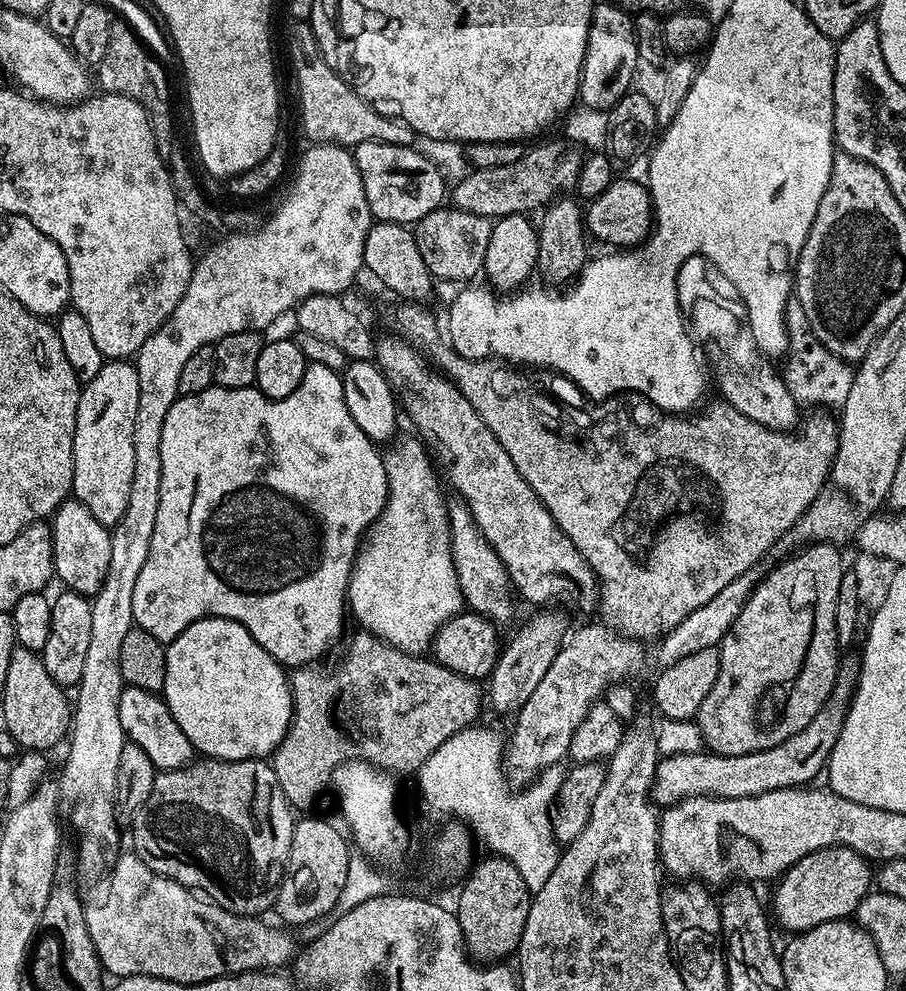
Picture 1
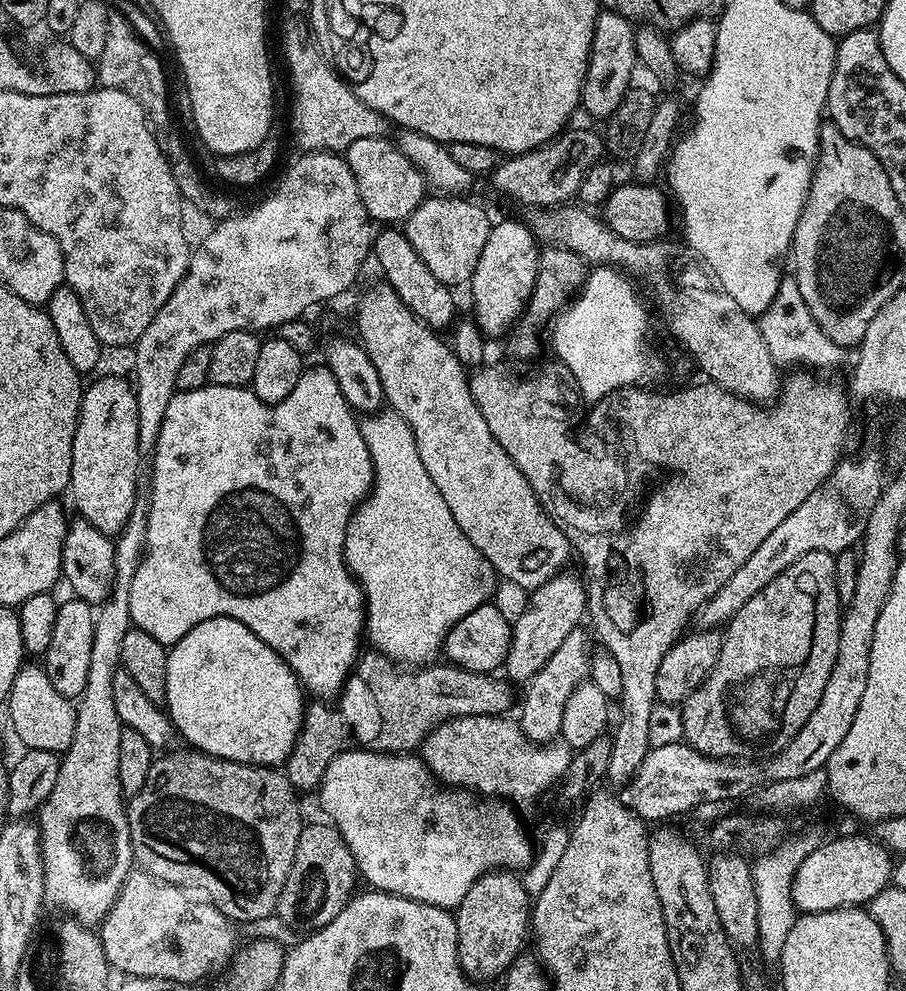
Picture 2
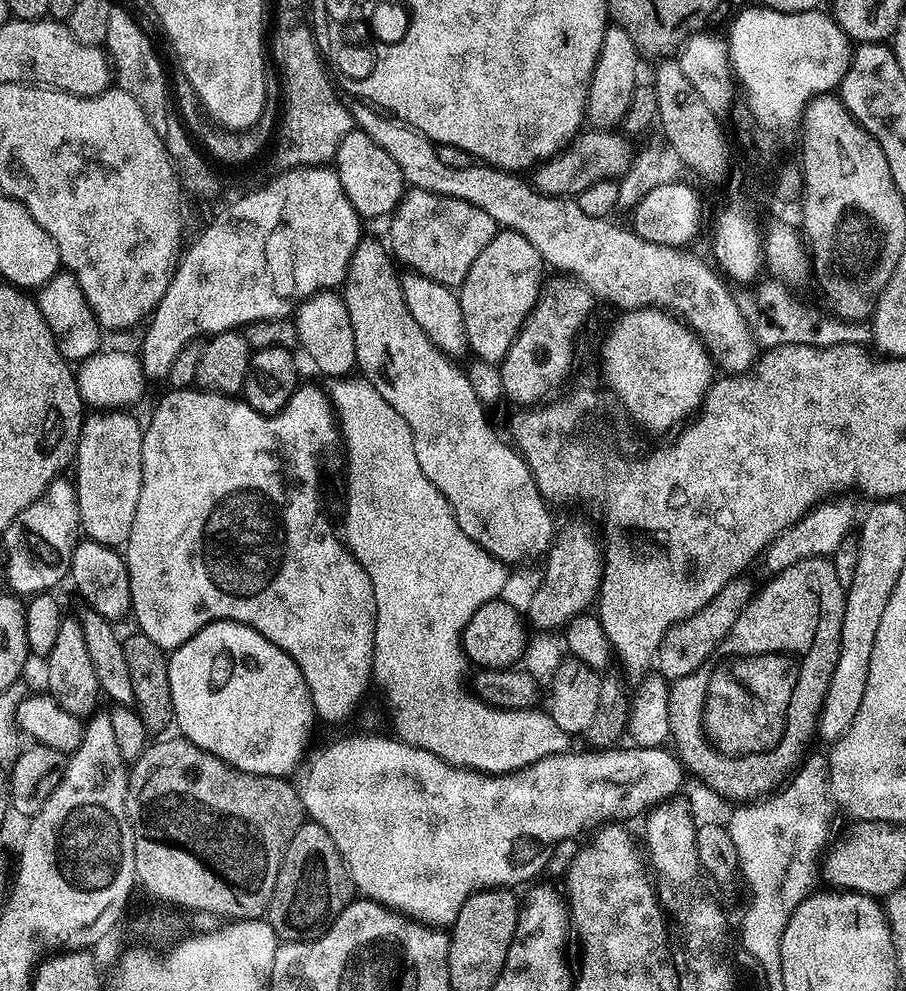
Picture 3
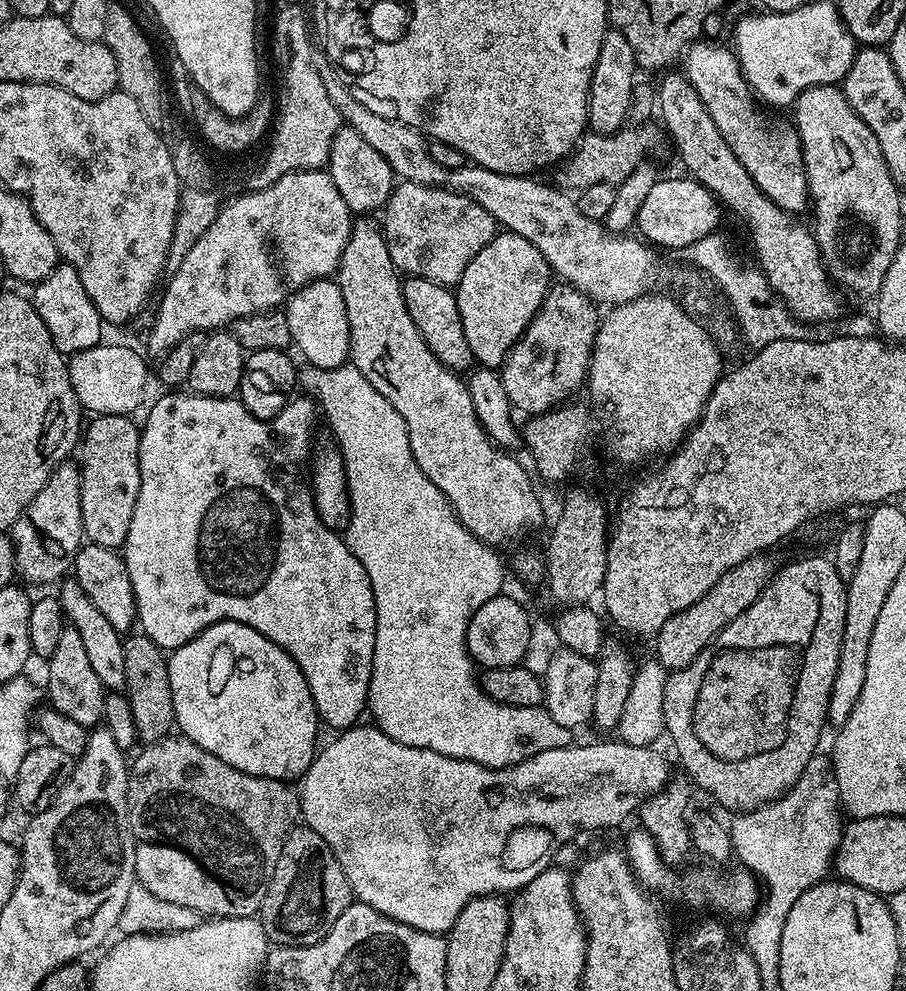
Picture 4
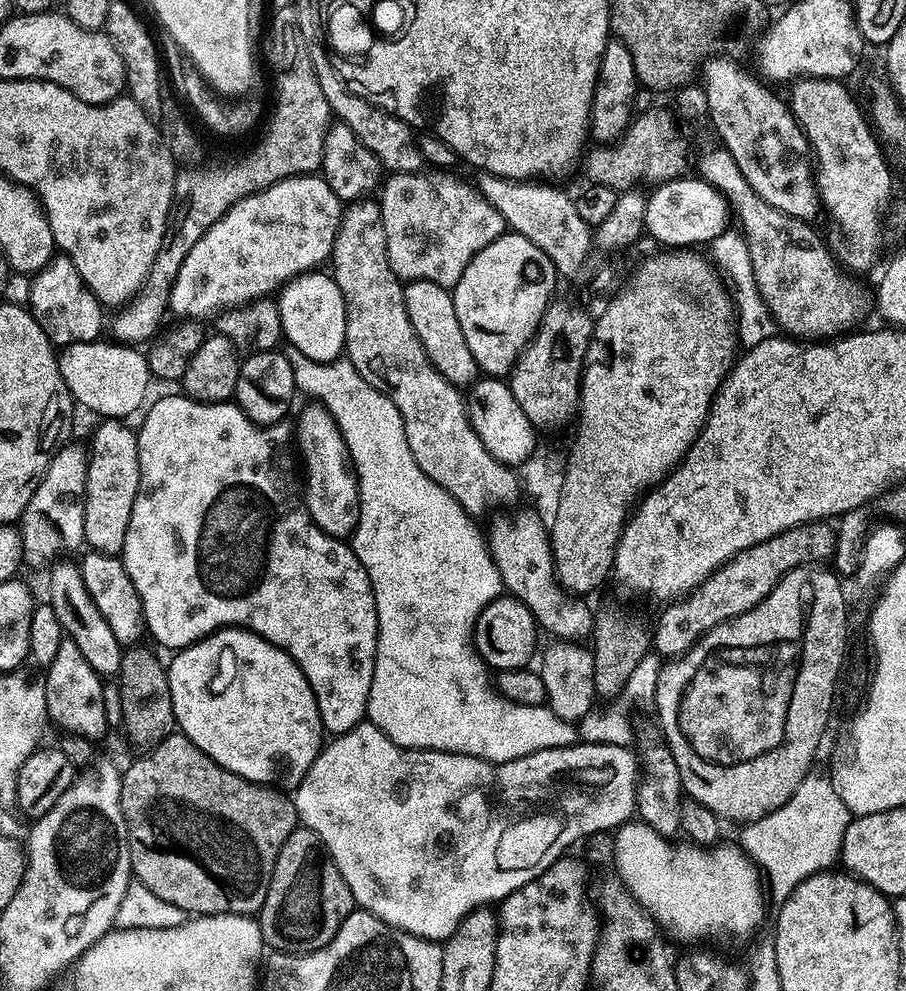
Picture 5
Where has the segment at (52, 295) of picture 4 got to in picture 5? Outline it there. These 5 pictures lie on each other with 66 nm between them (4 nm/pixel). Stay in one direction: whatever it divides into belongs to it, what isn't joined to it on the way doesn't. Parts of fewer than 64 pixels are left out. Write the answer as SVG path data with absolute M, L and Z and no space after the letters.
M63 254L53 255L52 261L42 271L35 273L31 280L32 285L28 288L28 301L26 301L27 307L30 309L33 318L42 326L42 330L47 334L53 345L65 346L70 343L90 343L101 339L100 331L103 328L105 331L106 328L105 309L96 299L96 295L84 285L82 274L78 274L74 262L70 262L68 256Z

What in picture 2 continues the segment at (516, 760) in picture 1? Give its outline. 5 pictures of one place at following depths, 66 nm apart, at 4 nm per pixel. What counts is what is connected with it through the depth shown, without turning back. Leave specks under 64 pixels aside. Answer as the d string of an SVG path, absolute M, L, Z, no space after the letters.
M583 627L576 628L566 634L562 646L550 654L546 666L538 670L533 680L529 680L524 692L524 713L518 716L520 729L529 740L543 746L555 741L560 736L562 726L562 710L566 710L566 702L570 702L570 694L579 684L585 683L590 676L590 651L588 652L588 636Z

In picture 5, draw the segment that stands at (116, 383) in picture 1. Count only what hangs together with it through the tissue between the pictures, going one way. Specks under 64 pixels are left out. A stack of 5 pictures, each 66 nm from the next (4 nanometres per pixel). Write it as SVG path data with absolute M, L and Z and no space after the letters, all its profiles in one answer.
M101 419L92 436L88 453L88 473L84 491L84 544L91 551L105 552L107 556L120 556L126 542L126 526L130 526L130 510L134 510L134 498L138 494L140 463L136 432L128 429L123 419Z

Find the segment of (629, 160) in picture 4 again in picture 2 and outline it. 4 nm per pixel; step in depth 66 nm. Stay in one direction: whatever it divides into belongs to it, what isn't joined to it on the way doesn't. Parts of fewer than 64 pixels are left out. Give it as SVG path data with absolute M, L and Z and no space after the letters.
M565 130L552 141L519 156L505 159L490 174L492 188L516 204L529 204L529 209L555 208L569 203L579 193L582 178L592 167L601 163L606 145L599 135L592 132Z

